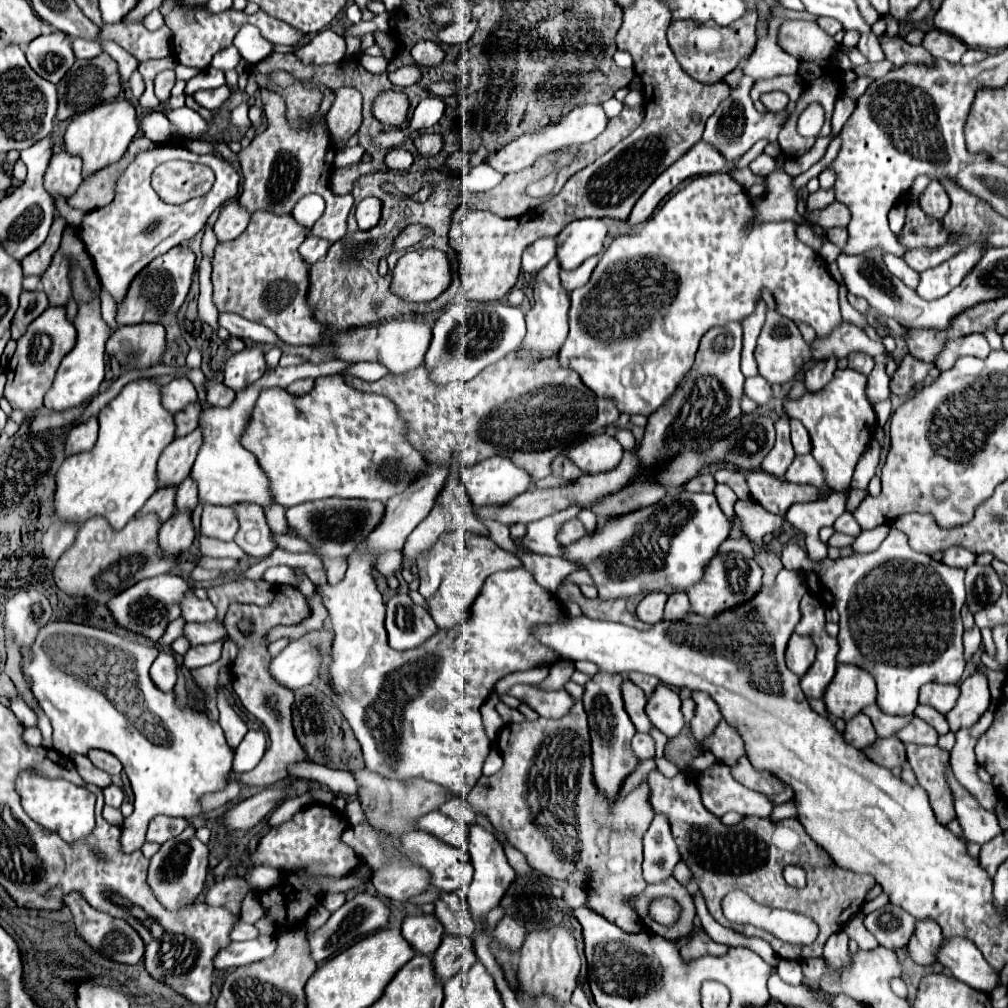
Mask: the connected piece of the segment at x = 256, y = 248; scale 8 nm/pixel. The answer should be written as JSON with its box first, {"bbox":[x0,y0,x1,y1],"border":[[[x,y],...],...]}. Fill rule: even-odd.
{"bbox":[212,211,330,345],"border":[[[256,211],[238,239],[216,247],[212,261],[212,285],[218,313],[236,313],[244,319],[262,323],[288,345],[320,343],[324,327],[314,321],[306,303],[308,265],[322,259],[330,249],[330,243],[314,235],[306,235],[308,229],[298,225],[292,215]]]}

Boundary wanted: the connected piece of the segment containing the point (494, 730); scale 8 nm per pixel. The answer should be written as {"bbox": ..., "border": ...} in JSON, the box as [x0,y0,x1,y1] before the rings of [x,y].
{"bbox":[482,693,502,741],"border":[[[494,693],[494,695],[490,695],[490,699],[482,705],[482,723],[484,723],[484,731],[486,731],[486,735],[488,735],[490,741],[496,741],[498,731],[500,731],[500,727],[502,727],[502,719],[500,719],[500,715],[498,715],[496,709],[494,709],[496,703],[498,703],[498,697],[496,697],[496,693]]]}

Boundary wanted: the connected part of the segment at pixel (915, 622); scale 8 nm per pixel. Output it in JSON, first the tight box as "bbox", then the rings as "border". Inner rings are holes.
{"bbox":[782,529,966,715],"border":[[[890,529],[888,537],[882,541],[882,545],[874,551],[874,553],[854,553],[850,557],[844,557],[844,559],[820,559],[820,561],[812,561],[808,557],[808,553],[796,545],[796,543],[786,543],[782,547],[782,565],[790,571],[802,571],[804,573],[804,579],[806,579],[806,585],[808,589],[812,591],[812,581],[816,581],[816,585],[820,589],[824,589],[824,597],[830,605],[834,605],[840,613],[840,633],[838,633],[838,641],[840,641],[840,653],[838,653],[838,663],[846,663],[846,665],[856,665],[864,671],[868,671],[874,679],[876,679],[876,685],[878,685],[878,707],[886,713],[886,715],[910,715],[914,713],[916,705],[918,705],[918,691],[922,685],[930,683],[930,681],[936,681],[936,683],[960,683],[962,675],[964,675],[964,667],[966,667],[966,661],[964,661],[964,645],[962,645],[962,619],[960,619],[960,609],[966,601],[966,589],[964,589],[964,569],[956,569],[956,567],[948,567],[940,561],[934,561],[932,557],[928,555],[922,555],[922,553],[916,553],[910,545],[908,545],[908,539],[902,531],[898,529]]]}

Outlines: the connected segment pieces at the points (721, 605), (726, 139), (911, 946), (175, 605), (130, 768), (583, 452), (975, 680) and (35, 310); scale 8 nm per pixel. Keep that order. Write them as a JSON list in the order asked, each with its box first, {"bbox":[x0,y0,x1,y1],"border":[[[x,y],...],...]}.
[{"bbox":[688,553,762,617],"border":[[[722,553],[710,559],[710,563],[706,565],[706,571],[702,575],[702,579],[698,583],[694,583],[694,587],[690,587],[688,597],[690,597],[690,605],[692,611],[704,615],[704,617],[714,617],[716,613],[730,609],[734,605],[740,605],[748,599],[752,599],[758,589],[762,585],[762,569],[758,567],[758,563],[754,559],[744,557],[742,553]]]},{"bbox":[702,77,788,161],"border":[[[744,77],[740,81],[738,89],[734,89],[730,93],[730,97],[724,103],[720,103],[718,111],[708,119],[706,129],[704,129],[704,135],[702,135],[702,141],[706,141],[712,147],[716,147],[726,161],[740,159],[760,139],[766,139],[768,143],[774,143],[776,137],[778,137],[778,133],[780,133],[780,129],[786,123],[786,117],[788,117],[788,111],[786,109],[780,113],[768,113],[768,115],[758,113],[754,109],[754,105],[752,105],[750,95],[748,95],[750,87],[752,87],[752,79],[750,77]]]},{"bbox":[908,919,942,967],"border":[[[926,919],[916,923],[916,931],[908,943],[908,955],[914,963],[928,967],[938,963],[938,947],[942,947],[942,933],[938,923]]]},{"bbox":[106,575,188,643],"border":[[[158,575],[158,577],[152,577],[152,579],[144,579],[144,581],[138,581],[134,587],[122,591],[120,595],[116,595],[114,599],[110,599],[106,603],[110,615],[114,615],[114,621],[136,633],[136,635],[144,635],[148,641],[156,643],[162,633],[166,631],[168,623],[178,619],[180,617],[180,599],[184,597],[188,585],[182,577],[176,577],[176,575]]]},{"bbox":[22,621,234,853],"border":[[[50,621],[38,631],[34,647],[30,655],[24,655],[22,663],[22,671],[30,679],[30,689],[54,727],[54,749],[58,753],[86,755],[90,749],[104,749],[122,761],[134,791],[134,813],[124,819],[120,835],[120,847],[126,853],[134,853],[144,845],[146,827],[156,815],[184,819],[200,815],[198,799],[226,787],[226,775],[234,759],[234,749],[228,747],[222,727],[210,723],[206,711],[190,705],[178,709],[172,693],[162,693],[154,687],[148,671],[158,653],[154,645],[136,643],[96,627]]]},{"bbox":[566,433,622,473],"border":[[[608,433],[590,435],[566,451],[566,457],[584,473],[602,473],[616,467],[622,459],[622,447]]]},{"bbox":[946,667,990,731],"border":[[[978,667],[960,683],[960,697],[956,707],[946,715],[950,729],[958,731],[960,727],[970,727],[978,721],[980,713],[984,713],[990,705],[990,691],[986,673]]]},{"bbox":[12,291,48,339],"border":[[[24,291],[20,295],[20,307],[12,321],[12,339],[20,339],[26,333],[26,327],[48,309],[48,299],[44,291]]]}]

